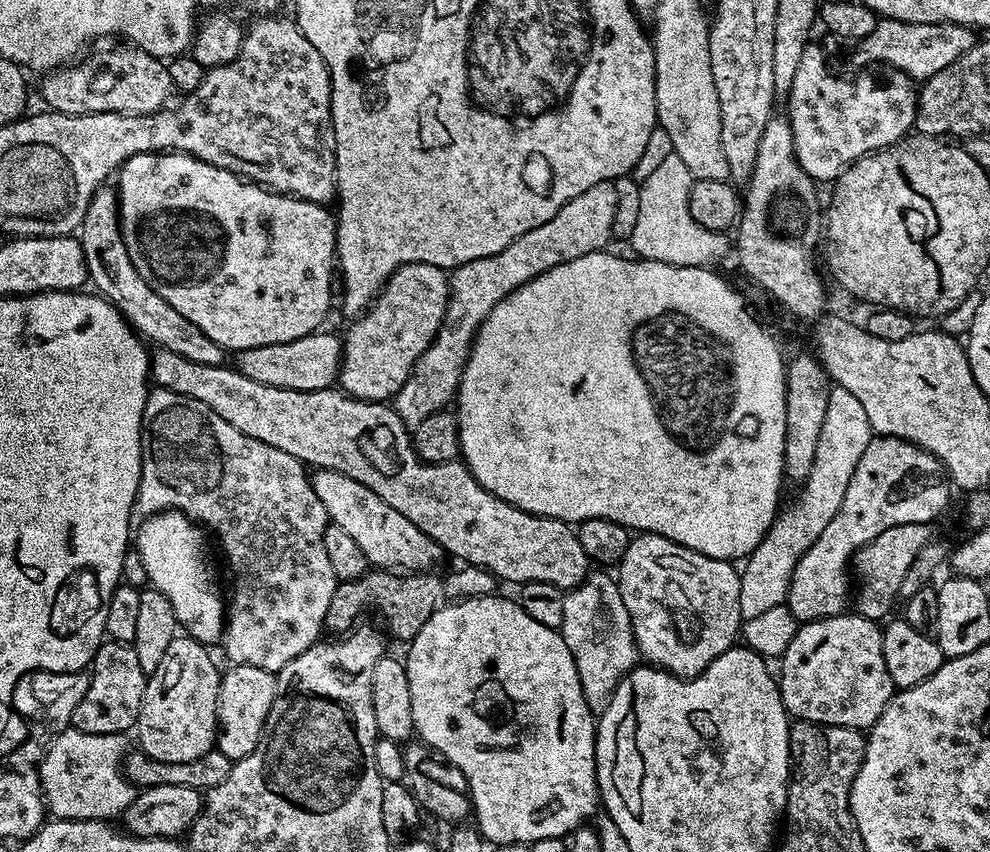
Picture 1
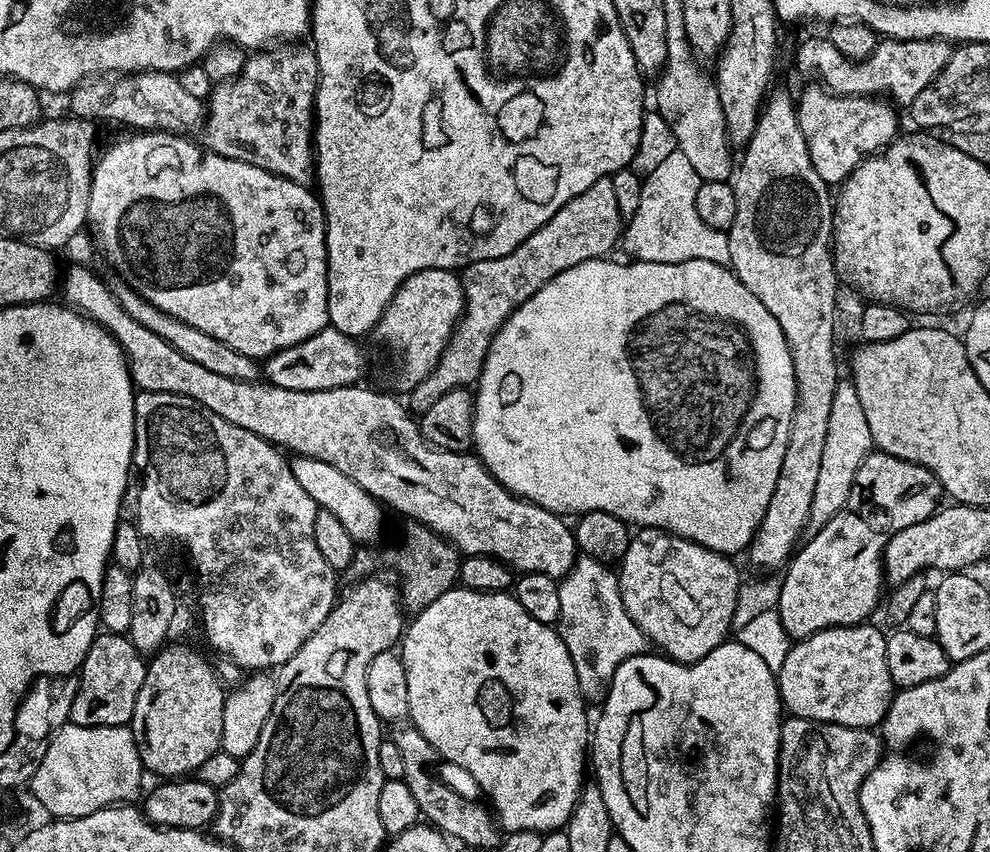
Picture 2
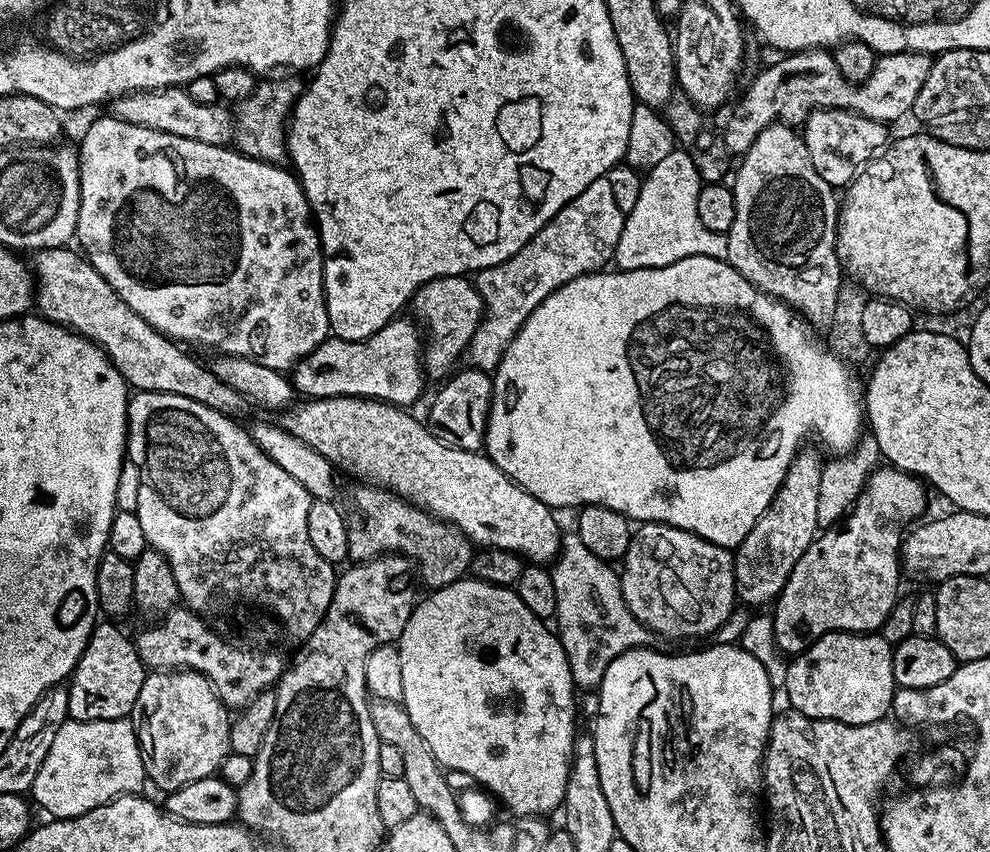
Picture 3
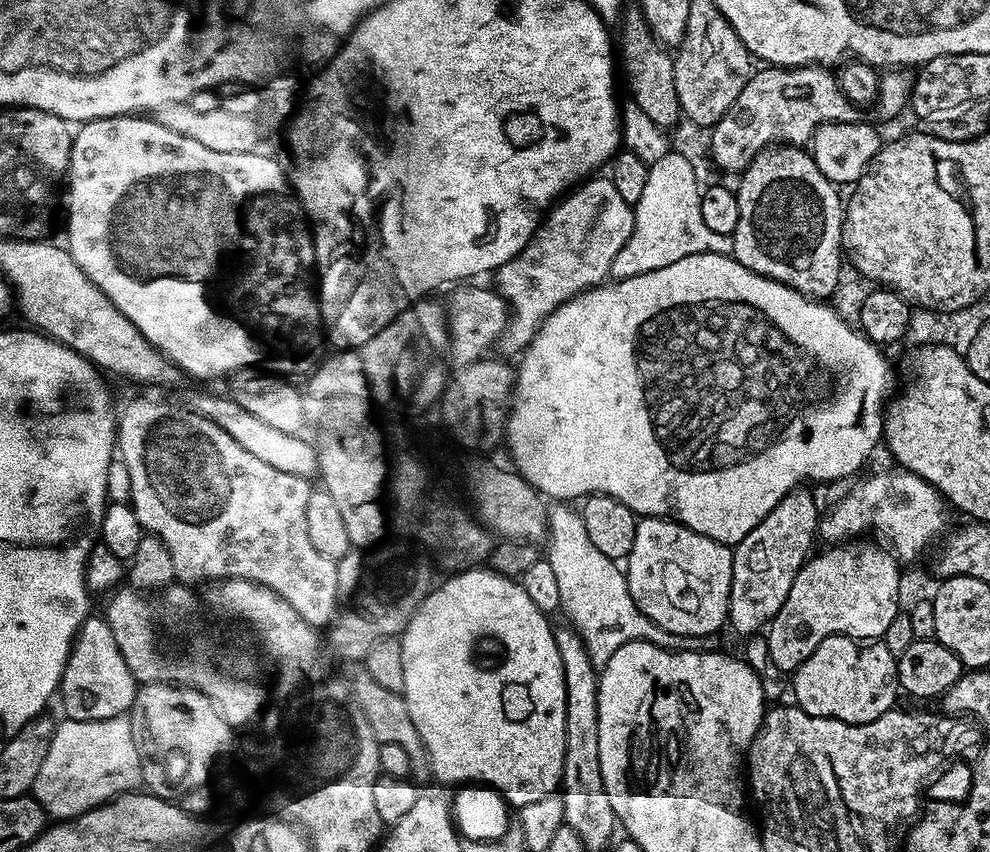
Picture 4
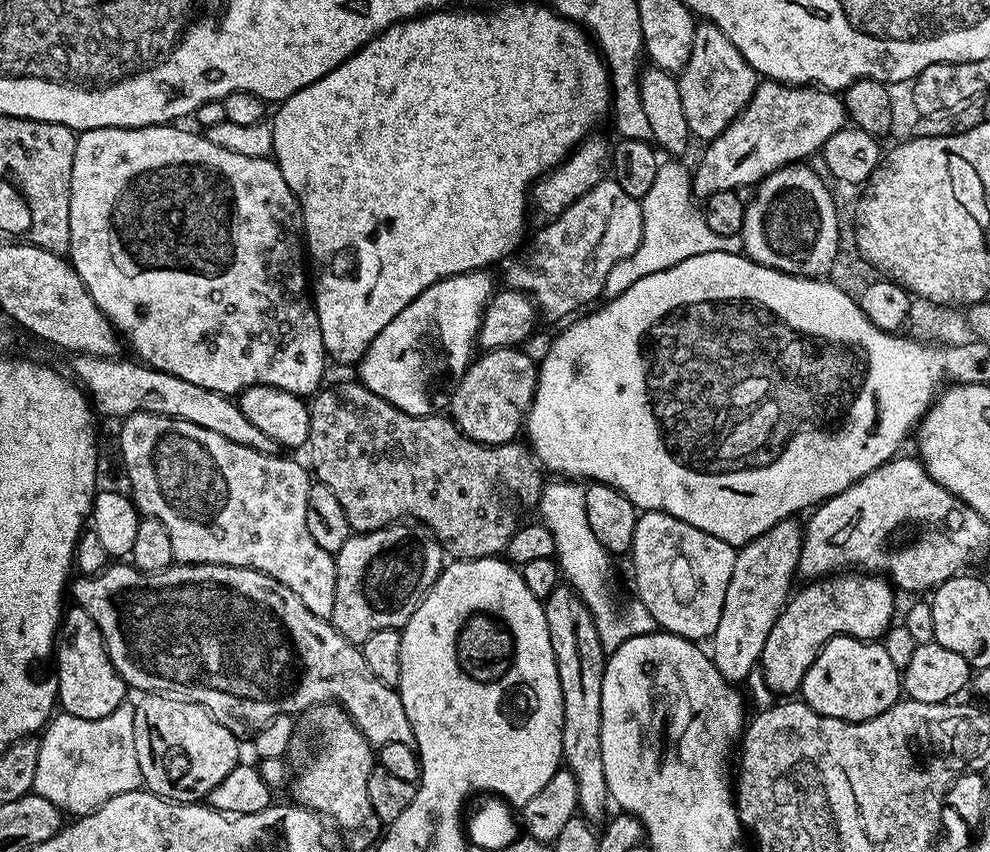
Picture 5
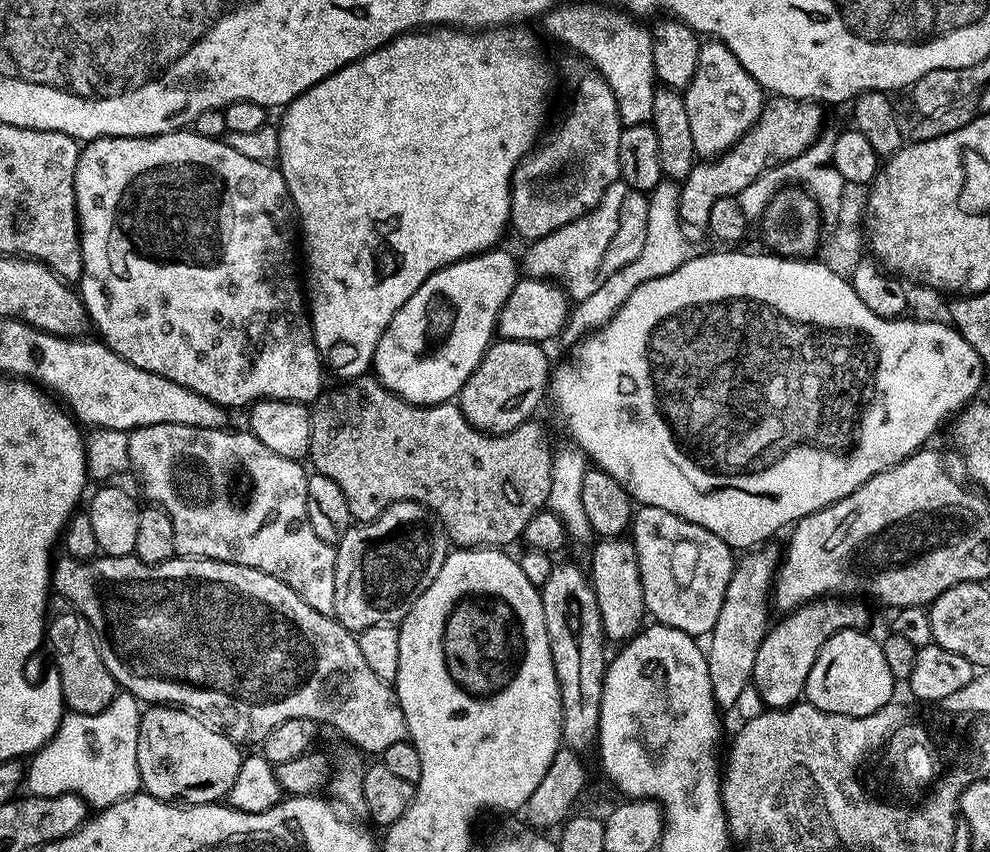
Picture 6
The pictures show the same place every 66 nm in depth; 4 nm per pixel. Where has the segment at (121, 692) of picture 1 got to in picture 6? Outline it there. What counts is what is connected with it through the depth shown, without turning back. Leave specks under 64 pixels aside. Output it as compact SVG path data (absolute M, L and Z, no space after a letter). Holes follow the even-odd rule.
M75 610L68 611L47 621L46 640L49 645L52 643L52 652L56 655L54 668L60 673L65 705L73 712L96 715L110 706L118 693L118 685L110 670L106 670L106 662L102 662L102 654L86 618Z

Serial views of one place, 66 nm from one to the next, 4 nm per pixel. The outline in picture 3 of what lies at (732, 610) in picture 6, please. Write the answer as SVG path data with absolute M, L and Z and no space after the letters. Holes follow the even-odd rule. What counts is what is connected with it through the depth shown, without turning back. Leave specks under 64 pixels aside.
M805 447L797 452L770 506L754 522L754 530L734 549L734 567L736 569L736 594L741 605L771 605L790 578L790 570L806 554L806 550L816 539L820 523L818 522L818 490L822 486L822 470L825 461L814 449Z

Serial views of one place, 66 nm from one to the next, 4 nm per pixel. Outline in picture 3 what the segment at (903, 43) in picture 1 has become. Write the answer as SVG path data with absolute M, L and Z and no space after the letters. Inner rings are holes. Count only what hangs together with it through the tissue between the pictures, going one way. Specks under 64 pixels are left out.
M823 47L793 52L776 59L780 60L757 74L724 128L724 144L735 154L750 150L754 138L758 138L766 126L777 122L803 125L809 114L818 108L856 112L859 116L879 120L885 126L891 125L891 120L900 120L911 113L914 98L918 98L918 90L922 90L933 62L933 57L926 52L890 52L877 59L870 78L866 78L864 84L852 84L842 70L838 70L835 55Z

